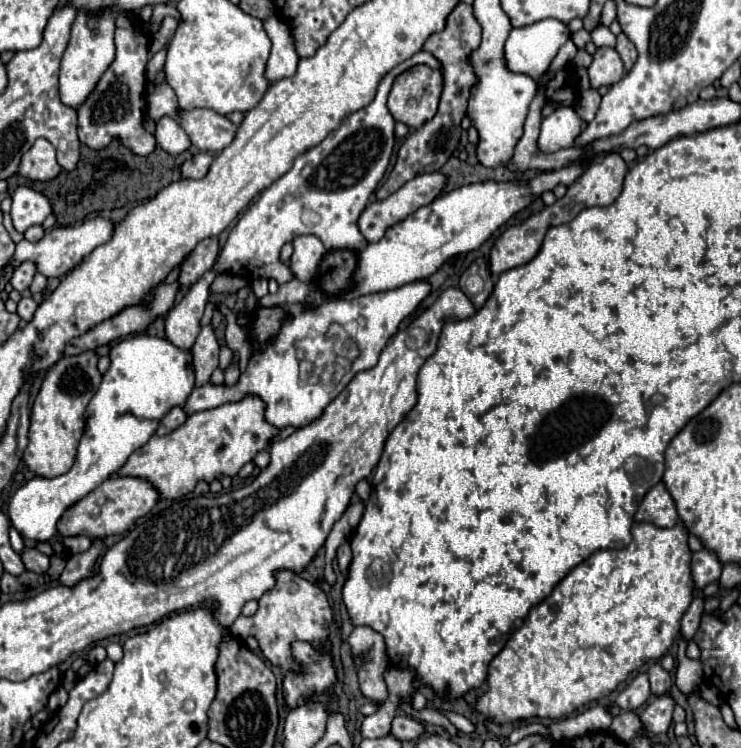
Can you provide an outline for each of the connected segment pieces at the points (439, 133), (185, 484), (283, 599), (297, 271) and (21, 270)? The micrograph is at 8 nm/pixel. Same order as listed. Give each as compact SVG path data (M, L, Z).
M460 2L452 14L448 16L446 28L438 34L432 34L428 38L428 42L424 44L424 50L434 54L440 64L442 64L442 74L444 74L444 90L440 96L440 108L436 112L436 116L432 120L428 120L424 126L420 126L418 130L414 130L404 144L398 150L398 158L394 164L394 170L390 172L388 180L376 190L376 198L384 200L390 194L394 194L396 190L400 190L408 180L416 178L418 174L426 174L426 172L436 172L440 170L448 158L454 154L454 150L460 144L460 136L462 136L462 118L468 112L468 100L472 94L472 88L478 84L478 76L470 64L470 54L480 46L480 24L474 18L474 10L470 4Z
M244 396L242 400L238 402L228 402L228 404L222 404L218 408L212 408L212 410L202 410L202 412L196 412L192 416L188 416L188 420L176 428L174 432L166 434L166 436L152 436L142 448L138 448L130 458L128 462L118 470L120 476L140 476L140 478L146 478L150 480L158 490L160 490L160 498L182 498L186 496L188 492L194 490L194 486L204 480L204 482L212 482L212 480L218 480L222 476L236 476L238 470L246 464L246 462L252 462L254 456L262 450L266 450L270 444L272 444L272 438L280 434L280 430L276 426L270 426L266 422L266 404L260 396Z
M276 570L276 586L268 590L258 600L258 612L250 618L240 618L240 622L232 624L232 634L236 638L254 636L260 644L262 654L282 670L298 670L296 662L290 656L290 642L308 640L312 644L322 644L328 638L328 626L332 622L332 610L326 600L326 594L314 586L312 582L300 578L290 570Z
M300 236L294 238L294 254L292 254L292 272L298 280L310 282L312 274L316 274L316 266L320 264L320 258L324 256L326 248L316 236Z
M30 262L20 264L20 266L14 270L12 278L10 278L12 288L14 288L14 290L18 290L18 292L24 292L24 290L30 286L30 282L32 282L34 274L36 274L36 268L34 268Z

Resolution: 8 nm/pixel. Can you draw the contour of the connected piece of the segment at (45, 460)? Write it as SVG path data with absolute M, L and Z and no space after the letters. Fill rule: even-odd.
M84 352L78 356L64 356L56 366L46 372L32 404L28 436L30 442L24 450L24 462L36 476L56 478L72 468L76 460L76 448L84 432L86 406L96 394L102 380L96 362L96 352Z

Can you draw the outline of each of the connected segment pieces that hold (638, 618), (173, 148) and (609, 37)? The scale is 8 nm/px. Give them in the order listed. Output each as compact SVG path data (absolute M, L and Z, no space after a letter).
M636 522L632 526L632 542L622 548L622 550L598 550L594 552L588 560L584 560L582 564L578 564L556 588L554 592L544 600L540 602L538 606L534 606L530 612L528 612L528 618L524 620L522 628L518 630L518 634L514 632L510 636L510 640L506 642L504 650L490 662L490 670L488 670L488 690L486 694L478 700L476 708L478 712L490 716L494 722L498 724L504 724L504 722L514 722L514 720L524 720L524 718L532 718L532 716L540 716L540 718L562 718L562 716L568 716L572 714L574 710L578 710L580 706L592 702L592 700L598 700L602 696L608 696L622 680L628 678L630 672L638 670L642 664L650 662L650 660L660 660L668 650L670 646L674 644L674 640L678 638L680 634L680 620L682 620L682 614L686 612L686 608L690 606L692 602L692 596L694 596L694 582L692 582L692 550L688 548L688 530L682 522L678 522L676 526L672 528L658 528L650 522Z
M162 116L156 124L156 140L158 144L170 152L170 154L180 154L180 152L186 152L190 150L192 142L188 138L188 134L180 128L180 124L170 118L170 116Z
M598 26L596 30L592 30L592 42L596 44L596 48L602 48L602 46L612 48L616 44L616 36L606 26Z

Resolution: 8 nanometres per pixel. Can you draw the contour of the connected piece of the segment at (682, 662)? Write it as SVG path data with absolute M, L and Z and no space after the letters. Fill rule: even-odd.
M680 638L678 641L678 652L676 661L676 686L688 696L700 682L702 682L702 664L700 660L690 660L686 658L688 642Z

